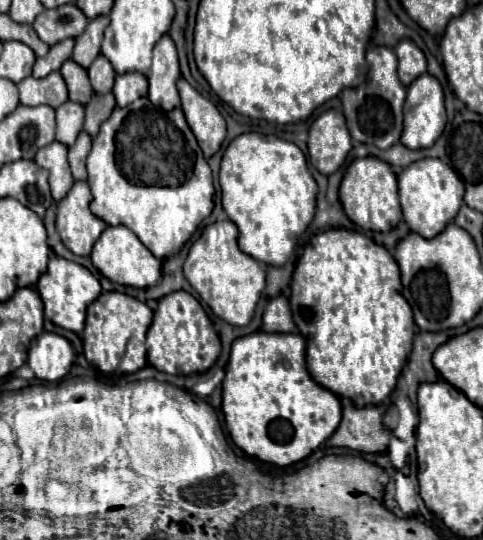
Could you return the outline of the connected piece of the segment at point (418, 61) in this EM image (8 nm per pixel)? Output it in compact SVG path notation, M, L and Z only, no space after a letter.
M404 38L396 44L394 52L398 56L398 76L404 86L408 86L422 72L426 72L426 56L412 40Z

